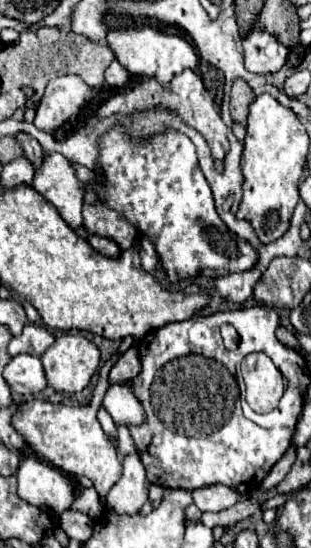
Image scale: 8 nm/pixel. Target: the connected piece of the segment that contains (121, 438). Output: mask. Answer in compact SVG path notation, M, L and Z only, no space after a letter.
M117 425L117 441L119 441L119 445L117 445L117 455L119 455L120 461L124 459L125 455L137 451L137 449L135 449L135 443L133 443L133 439L131 439L131 435L129 435L129 429L127 429L125 425Z

